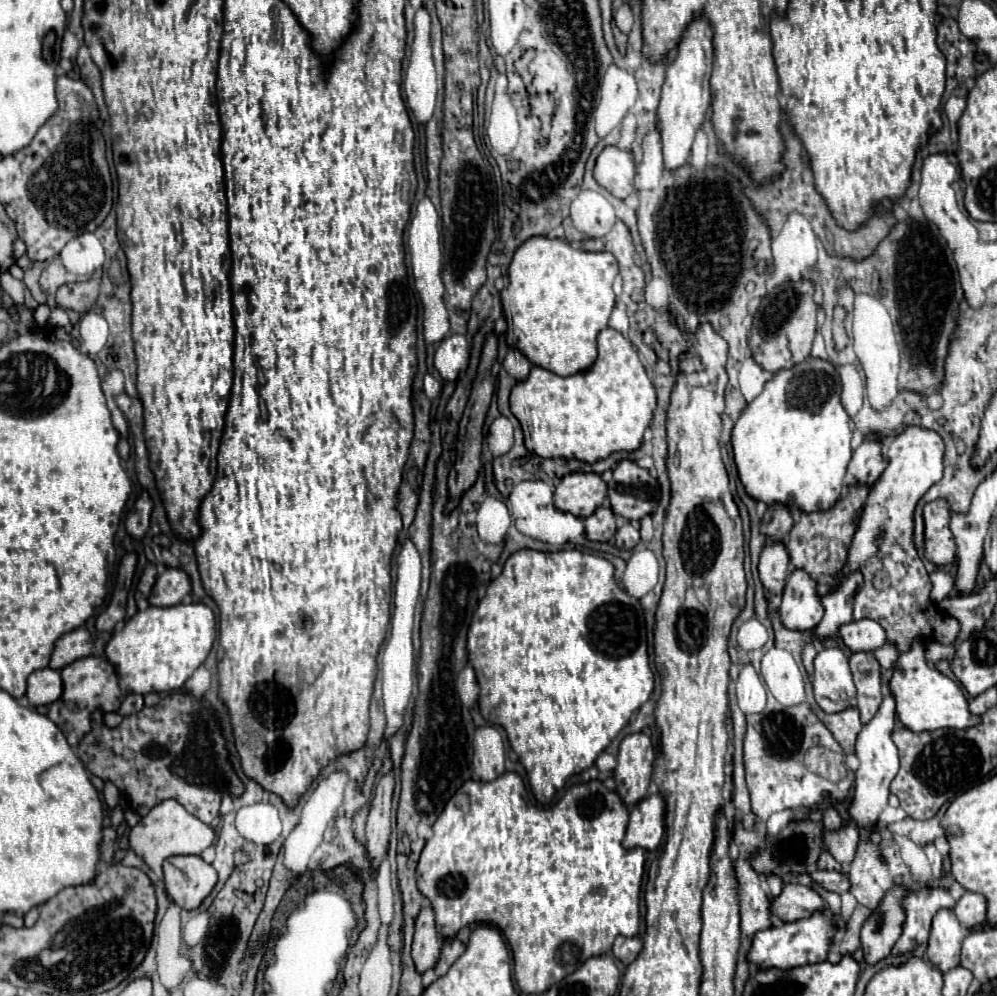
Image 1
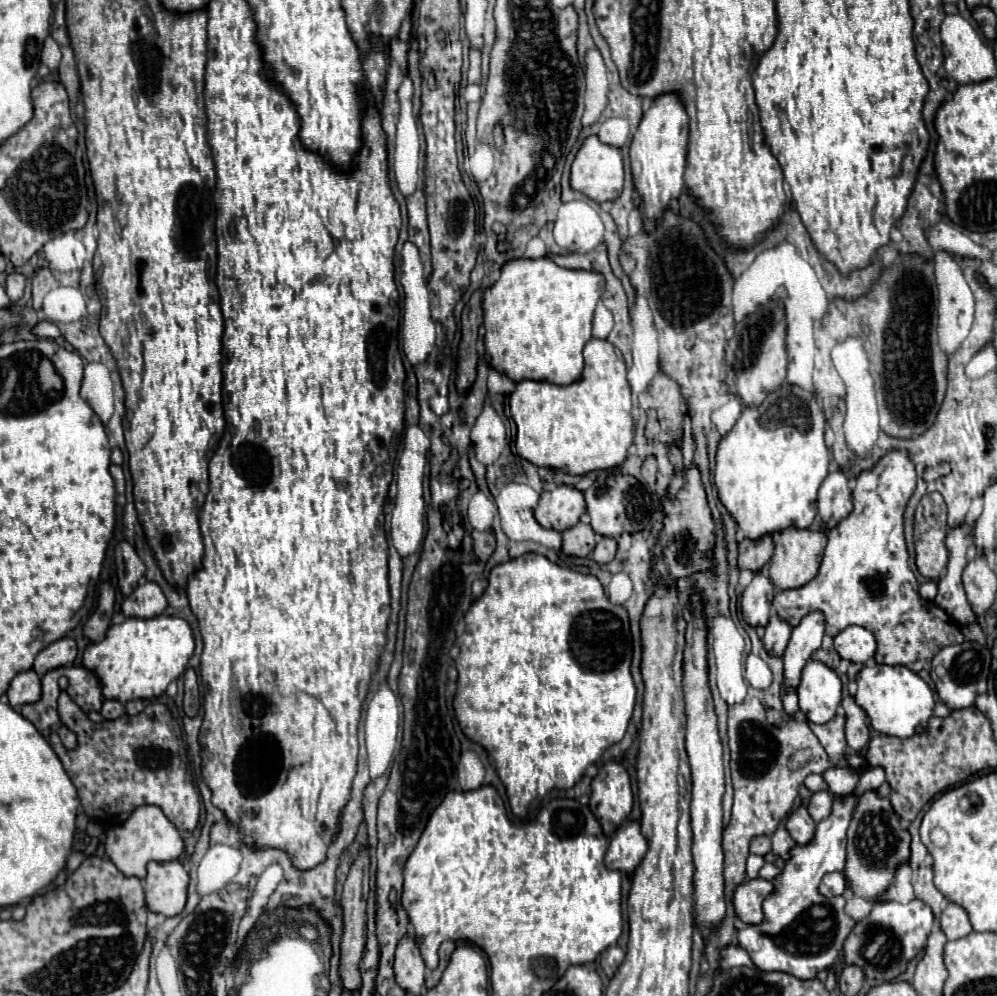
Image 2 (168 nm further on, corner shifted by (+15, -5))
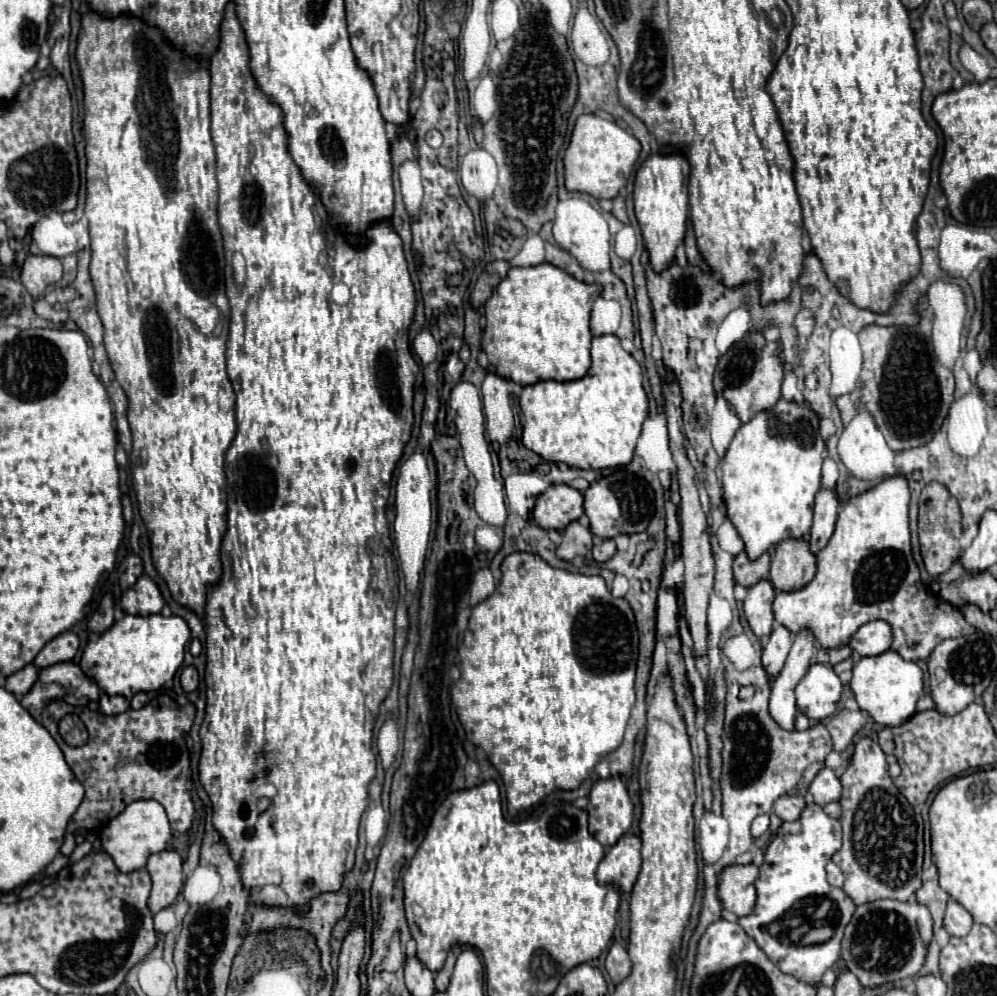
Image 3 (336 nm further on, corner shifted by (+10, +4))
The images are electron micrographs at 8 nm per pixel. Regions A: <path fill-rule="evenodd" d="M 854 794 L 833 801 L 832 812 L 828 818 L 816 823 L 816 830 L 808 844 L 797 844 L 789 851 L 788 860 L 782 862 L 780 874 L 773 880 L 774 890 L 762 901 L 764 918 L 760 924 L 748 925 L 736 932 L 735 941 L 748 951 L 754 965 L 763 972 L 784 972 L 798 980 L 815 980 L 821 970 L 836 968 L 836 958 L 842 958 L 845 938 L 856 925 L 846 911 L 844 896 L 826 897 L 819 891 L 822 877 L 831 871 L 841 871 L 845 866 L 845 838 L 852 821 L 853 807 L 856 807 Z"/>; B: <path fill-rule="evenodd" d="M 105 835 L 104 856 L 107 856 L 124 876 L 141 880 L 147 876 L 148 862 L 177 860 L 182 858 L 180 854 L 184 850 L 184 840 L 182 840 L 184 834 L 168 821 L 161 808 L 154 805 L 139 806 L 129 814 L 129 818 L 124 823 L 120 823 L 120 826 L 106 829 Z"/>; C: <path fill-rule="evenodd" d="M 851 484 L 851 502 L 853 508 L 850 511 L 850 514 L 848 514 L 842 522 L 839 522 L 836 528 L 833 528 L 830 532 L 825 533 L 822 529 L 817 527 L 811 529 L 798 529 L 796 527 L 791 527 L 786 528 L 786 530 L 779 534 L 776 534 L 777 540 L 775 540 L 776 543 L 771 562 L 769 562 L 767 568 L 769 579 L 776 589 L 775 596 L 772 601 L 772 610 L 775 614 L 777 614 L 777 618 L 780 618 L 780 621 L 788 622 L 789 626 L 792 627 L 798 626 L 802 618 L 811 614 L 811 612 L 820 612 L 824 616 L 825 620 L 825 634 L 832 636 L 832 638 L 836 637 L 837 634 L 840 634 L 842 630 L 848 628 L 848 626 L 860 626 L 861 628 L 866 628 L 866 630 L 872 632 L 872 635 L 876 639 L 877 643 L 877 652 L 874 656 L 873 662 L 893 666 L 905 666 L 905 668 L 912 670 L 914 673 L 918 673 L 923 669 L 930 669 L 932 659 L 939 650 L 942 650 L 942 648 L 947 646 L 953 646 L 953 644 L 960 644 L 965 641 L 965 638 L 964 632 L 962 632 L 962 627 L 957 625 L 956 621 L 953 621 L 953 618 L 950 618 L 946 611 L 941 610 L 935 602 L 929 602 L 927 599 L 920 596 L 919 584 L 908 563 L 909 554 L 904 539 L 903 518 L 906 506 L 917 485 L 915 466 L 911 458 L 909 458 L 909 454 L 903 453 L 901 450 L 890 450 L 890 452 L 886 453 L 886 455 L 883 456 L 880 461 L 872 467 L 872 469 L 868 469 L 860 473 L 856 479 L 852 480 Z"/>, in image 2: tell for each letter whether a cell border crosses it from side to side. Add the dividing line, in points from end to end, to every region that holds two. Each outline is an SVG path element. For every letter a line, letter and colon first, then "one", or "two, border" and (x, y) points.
A: one
B: one
C: two, border (827, 533), (821, 561), (813, 578), (799, 587), (779, 588), (776, 590)

